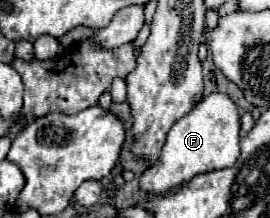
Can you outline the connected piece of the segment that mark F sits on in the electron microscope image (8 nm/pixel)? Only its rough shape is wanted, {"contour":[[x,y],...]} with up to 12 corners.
{"contour":[[206,95],[168,131],[140,177],[148,193],[232,167],[234,99]]}

